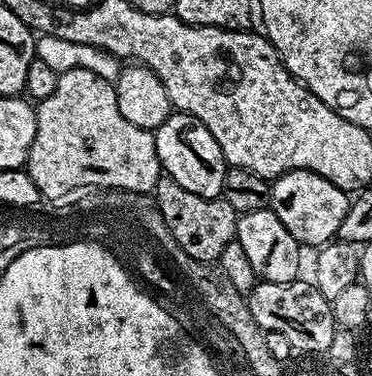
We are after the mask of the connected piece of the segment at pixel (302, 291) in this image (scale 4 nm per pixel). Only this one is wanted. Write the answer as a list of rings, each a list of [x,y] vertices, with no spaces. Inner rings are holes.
[[[296,279],[291,282],[277,283],[260,280],[249,294],[249,304],[253,311],[253,319],[264,331],[281,331],[285,339],[289,339],[292,350],[304,349],[309,355],[316,355],[324,350],[324,345],[333,343],[337,330],[335,310],[332,302],[317,291],[310,280]]]

